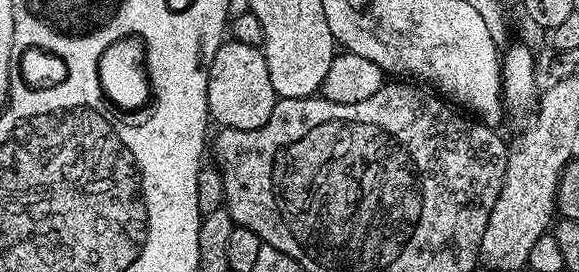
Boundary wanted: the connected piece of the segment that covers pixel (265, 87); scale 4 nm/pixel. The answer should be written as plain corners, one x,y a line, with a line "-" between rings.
235,40
221,41
214,52
212,66
208,69
208,112
217,127
230,130
253,130
274,112
278,95
270,84
270,68
266,68
263,49

